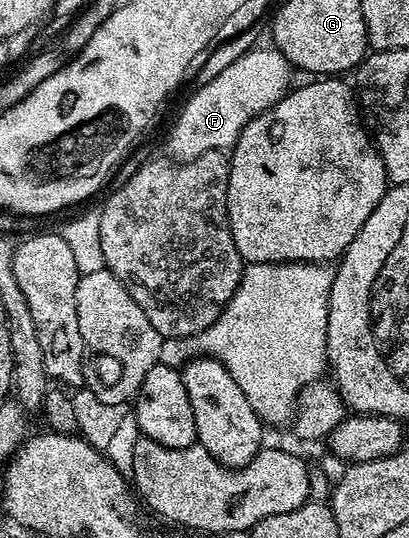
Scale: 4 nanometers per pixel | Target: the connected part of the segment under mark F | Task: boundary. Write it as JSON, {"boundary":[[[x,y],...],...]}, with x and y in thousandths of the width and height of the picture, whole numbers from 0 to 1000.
{"boundary":[[[623,86],[577,108],[555,128],[506,156],[484,156],[416,238],[406,275],[428,299],[477,297],[499,283],[570,277],[597,234],[699,177],[714,126],[697,104],[667,87]]]}

